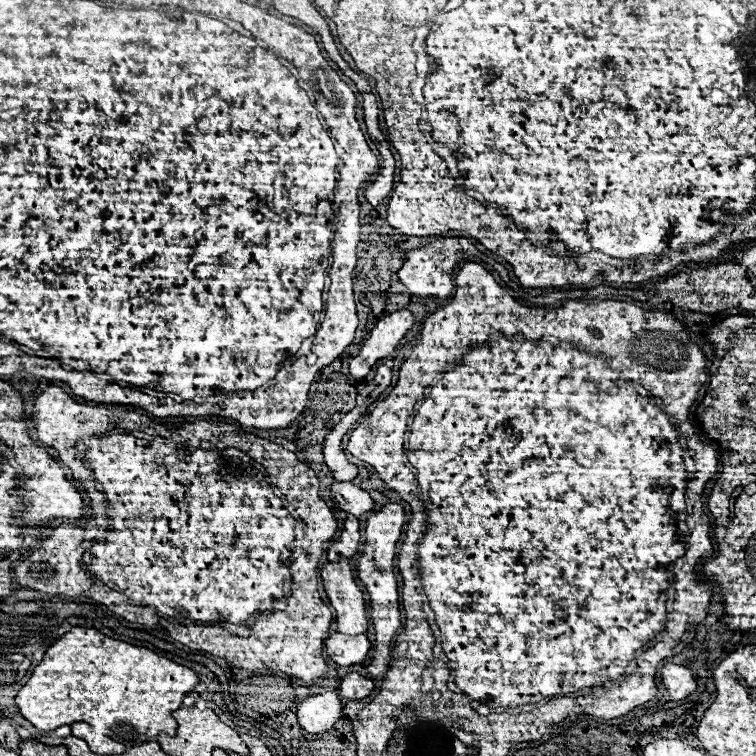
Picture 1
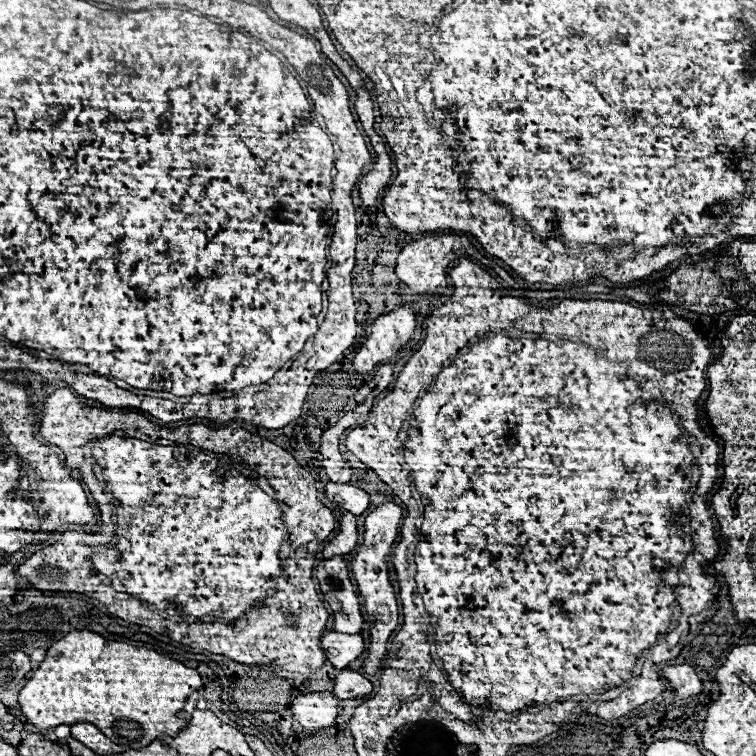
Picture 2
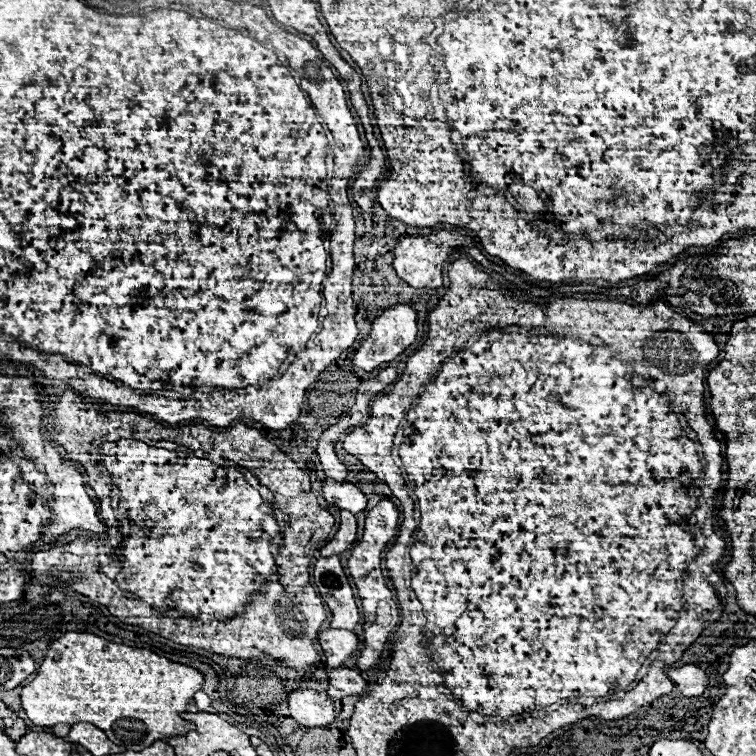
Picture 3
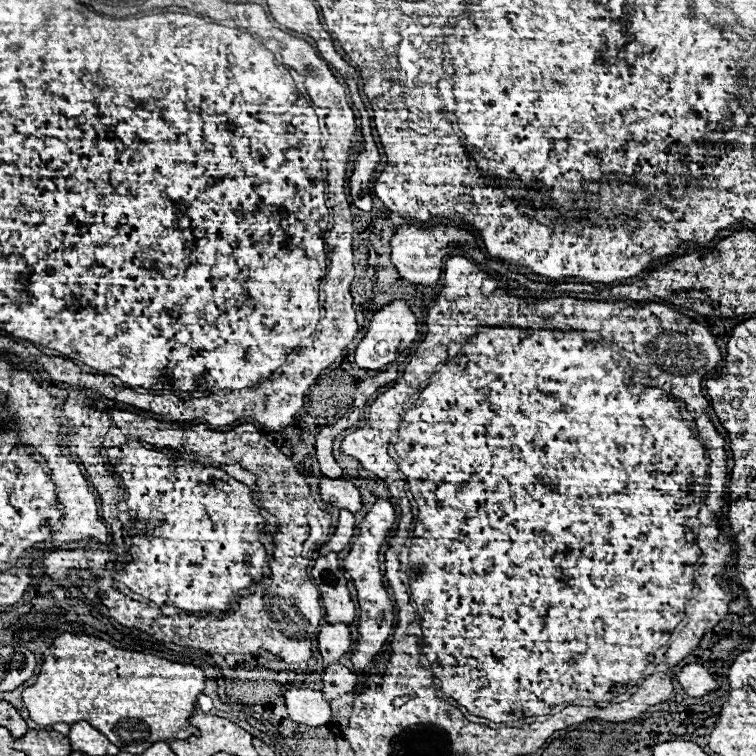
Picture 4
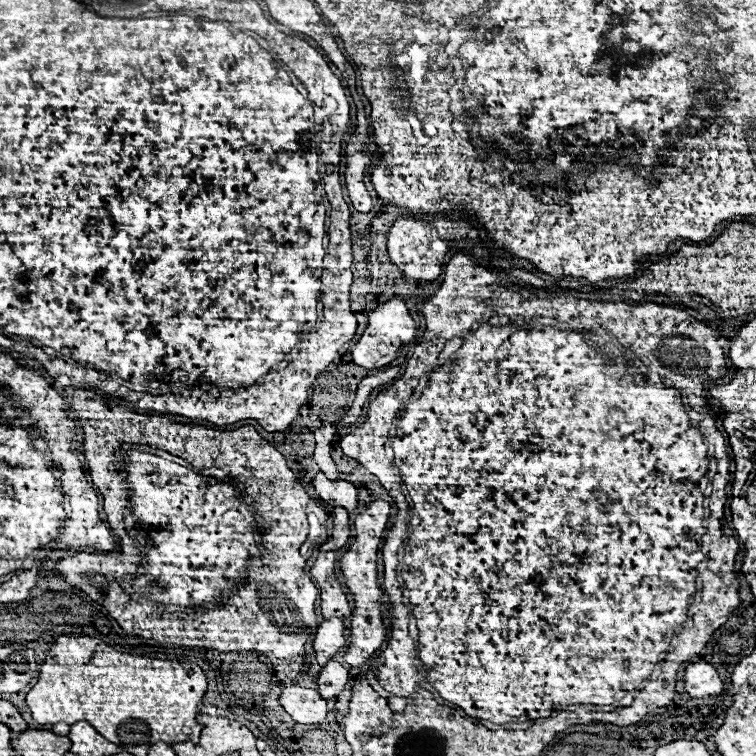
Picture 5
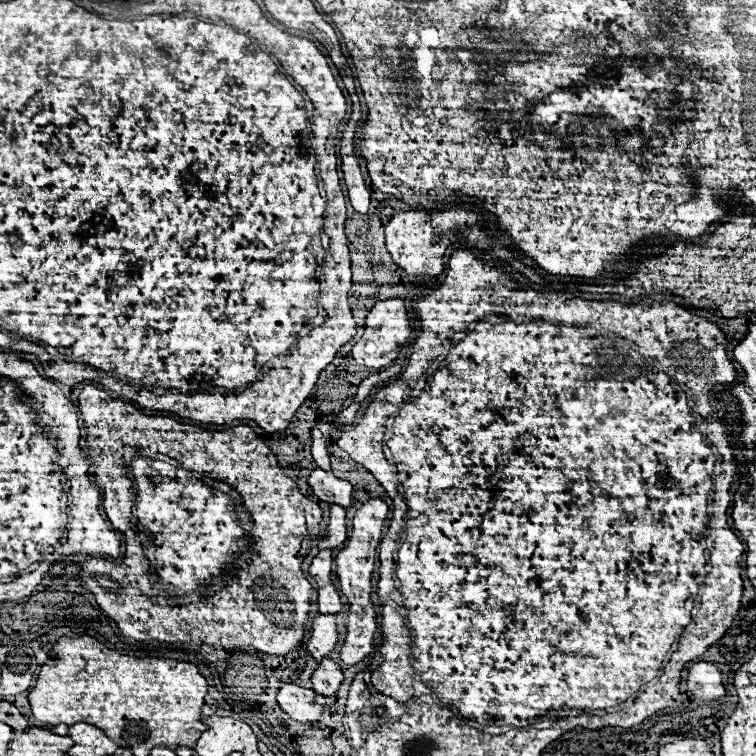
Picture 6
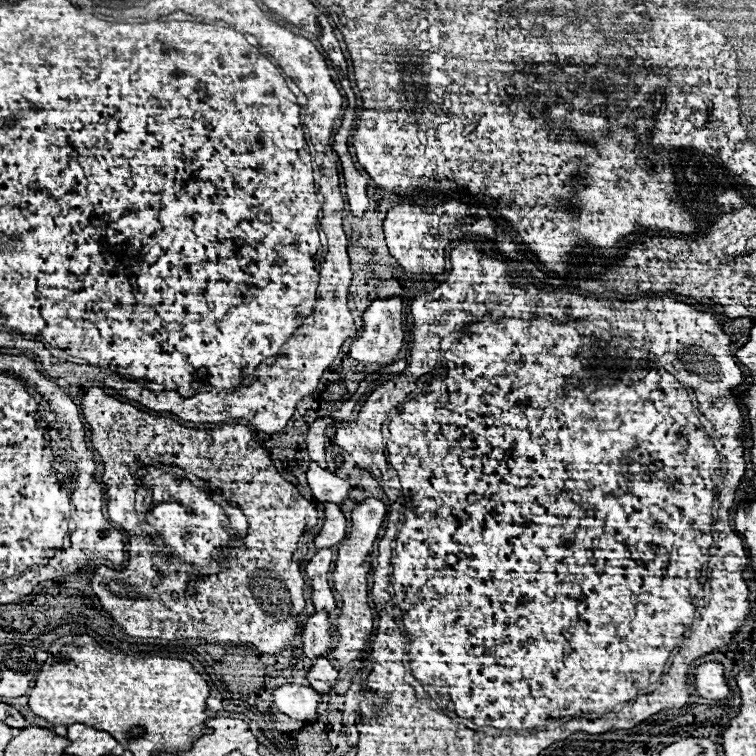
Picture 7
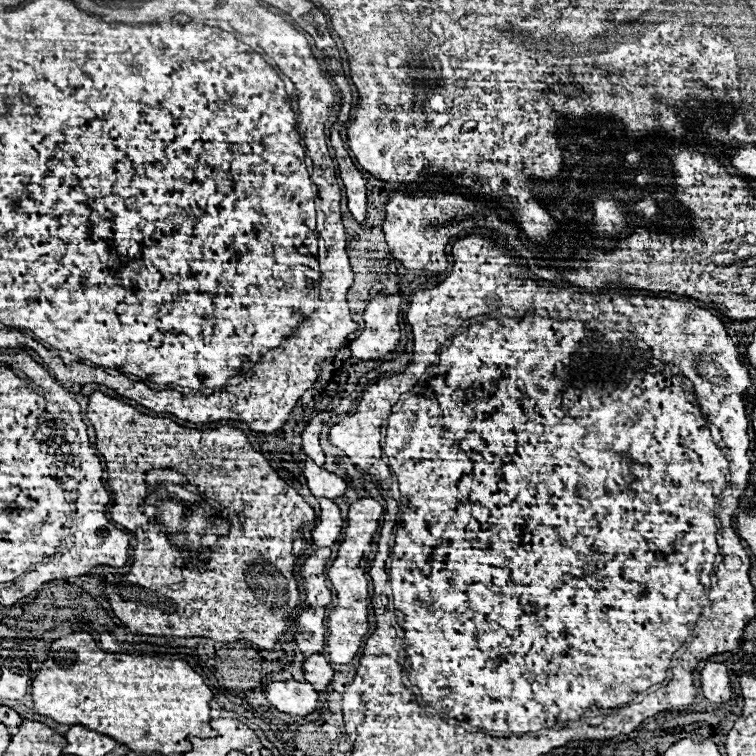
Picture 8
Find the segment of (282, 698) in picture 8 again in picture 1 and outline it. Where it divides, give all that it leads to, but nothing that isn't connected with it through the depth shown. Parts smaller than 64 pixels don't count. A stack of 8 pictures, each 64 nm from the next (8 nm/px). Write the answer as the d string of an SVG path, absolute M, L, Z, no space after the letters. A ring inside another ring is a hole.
M336 692L306 696L298 704L298 722L310 734L328 732L342 718L342 704Z

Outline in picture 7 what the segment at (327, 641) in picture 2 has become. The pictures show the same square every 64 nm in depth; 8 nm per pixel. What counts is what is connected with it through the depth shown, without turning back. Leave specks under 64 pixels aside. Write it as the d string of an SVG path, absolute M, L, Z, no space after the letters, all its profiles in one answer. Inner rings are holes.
M316 610L306 618L302 624L302 648L308 658L324 656L326 650L332 644L332 634L330 634L330 620L328 612Z

